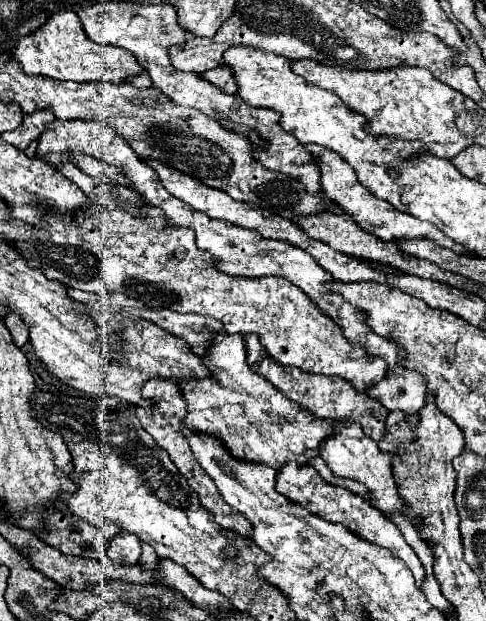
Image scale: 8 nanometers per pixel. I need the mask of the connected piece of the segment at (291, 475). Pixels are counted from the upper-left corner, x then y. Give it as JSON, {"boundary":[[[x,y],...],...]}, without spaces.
{"boundary":[[[288,461],[278,469],[278,473],[276,473],[276,491],[282,493],[284,497],[288,497],[294,503],[300,503],[310,513],[314,513],[314,515],[318,515],[318,517],[322,517],[326,521],[332,521],[332,523],[342,523],[354,535],[364,537],[364,539],[368,539],[368,541],[372,541],[372,543],[376,543],[380,547],[390,549],[392,555],[402,559],[406,563],[406,567],[412,571],[412,575],[416,579],[416,585],[418,587],[422,585],[424,567],[422,567],[420,559],[416,557],[416,553],[412,551],[412,547],[404,541],[402,531],[386,515],[382,515],[376,507],[372,507],[364,497],[360,497],[360,495],[356,495],[356,493],[352,493],[348,489],[326,483],[312,465],[308,465],[308,463],[300,465],[296,461]]]}

